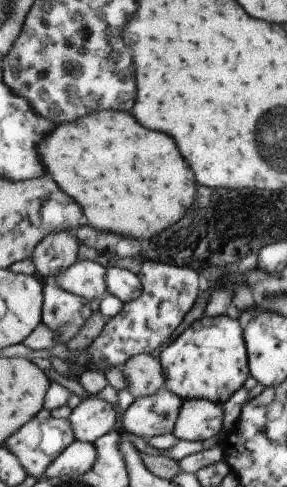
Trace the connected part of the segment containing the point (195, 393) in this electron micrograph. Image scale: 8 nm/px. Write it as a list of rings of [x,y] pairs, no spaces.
[[[229,313],[201,317],[186,328],[157,357],[164,375],[164,388],[182,401],[205,399],[222,405],[249,377],[242,325]]]

